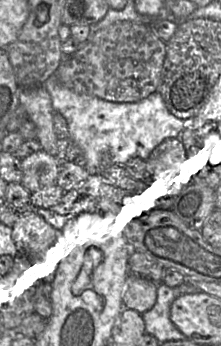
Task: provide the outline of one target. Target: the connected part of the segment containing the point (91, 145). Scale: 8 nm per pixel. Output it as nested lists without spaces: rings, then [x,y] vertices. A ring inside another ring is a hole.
[[[58,76],[47,84],[52,99],[54,112],[60,113],[67,121],[73,141],[80,147],[86,156],[85,169],[90,175],[102,175],[102,173],[114,165],[124,166],[133,158],[141,158],[147,161],[153,150],[166,139],[179,138],[186,122],[172,115],[165,105],[159,92],[137,104],[117,104],[102,100],[95,96],[80,95],[63,86]]]

